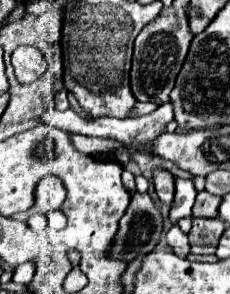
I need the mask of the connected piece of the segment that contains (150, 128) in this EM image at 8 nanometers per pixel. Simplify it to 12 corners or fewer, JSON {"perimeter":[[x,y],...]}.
{"perimeter":[[172,104],[140,118],[80,118],[50,108],[40,120],[84,136],[152,144],[174,120]]}

